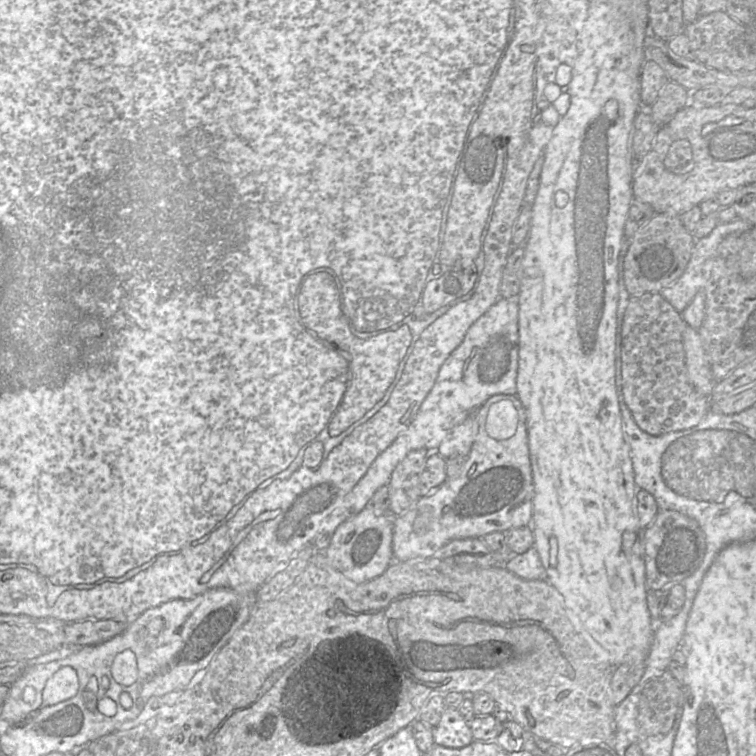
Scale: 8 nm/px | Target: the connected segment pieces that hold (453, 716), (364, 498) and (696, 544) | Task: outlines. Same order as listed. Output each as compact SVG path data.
M445 707L440 722L433 728L433 737L435 744L450 748L461 748L474 740L468 721L451 707Z
M518 297L498 298L472 324L462 342L443 363L412 423L377 456L342 503L321 524L312 544L316 552L324 552L330 545L336 529L359 514L380 487L388 485L392 472L409 452L418 449L435 452L450 431L471 415L477 414L479 408L491 396L516 395L519 355L518 314Z
M659 510L654 521L644 529L643 542L646 585L652 591L682 583L698 569L706 552L705 535L698 522L674 510Z

